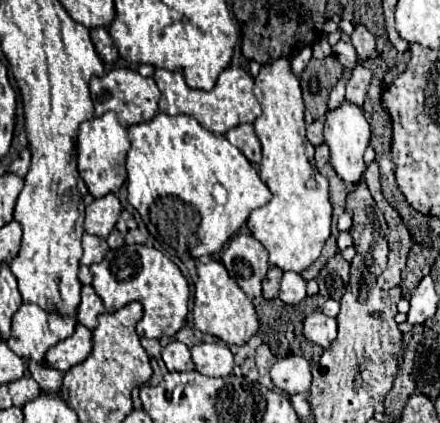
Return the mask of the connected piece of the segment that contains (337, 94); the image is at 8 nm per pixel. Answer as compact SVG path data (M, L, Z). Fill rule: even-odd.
M348 72L342 76L342 80L334 86L334 90L330 92L330 100L328 100L328 108L330 110L336 110L342 106L344 102L344 88L346 88L346 82L348 82Z

